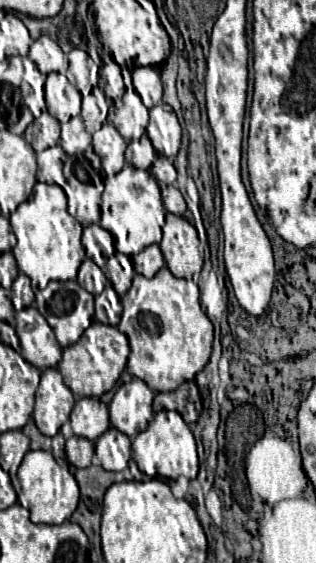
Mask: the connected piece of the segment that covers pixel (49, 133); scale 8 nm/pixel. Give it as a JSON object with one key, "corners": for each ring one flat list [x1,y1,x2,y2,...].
{"corners":[[42,112,40,118,36,118,28,128,24,138,28,140,28,144,36,150,42,152,50,146,56,146,60,140,60,122,50,116,48,112]]}

